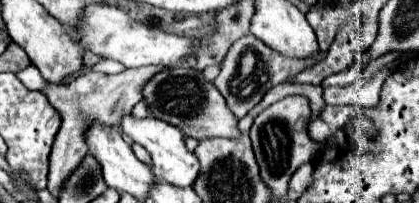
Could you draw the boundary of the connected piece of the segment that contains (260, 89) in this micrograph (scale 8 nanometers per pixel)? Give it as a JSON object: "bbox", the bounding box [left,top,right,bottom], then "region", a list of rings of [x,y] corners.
{"bbox":[213,35,327,119],"region":[[[245,35],[245,37],[241,37],[239,41],[235,41],[231,45],[229,53],[225,55],[225,59],[221,63],[221,73],[217,75],[217,79],[213,83],[219,89],[219,93],[225,97],[227,107],[241,119],[247,113],[251,113],[251,109],[261,101],[261,97],[273,85],[285,83],[289,77],[297,75],[305,67],[311,67],[313,63],[318,63],[326,55],[327,52],[324,52],[317,58],[296,59],[295,57],[287,57],[287,55],[267,47],[265,43],[261,43],[255,35]]]}

